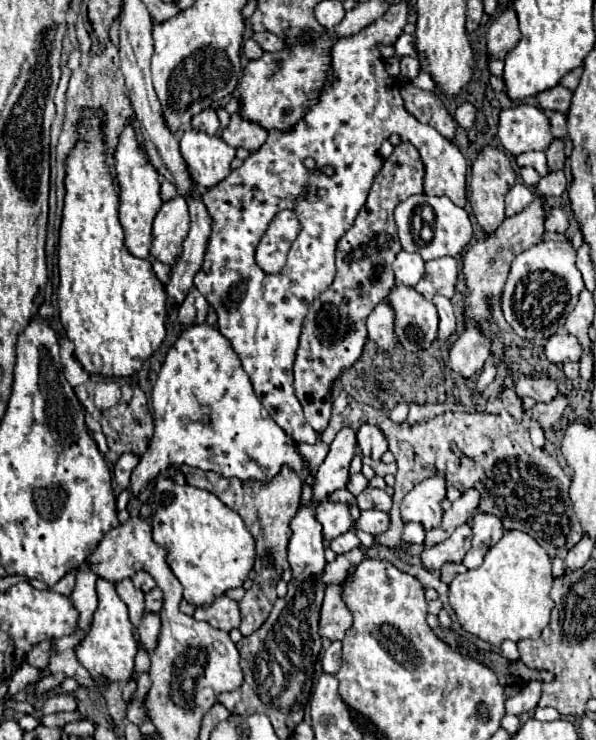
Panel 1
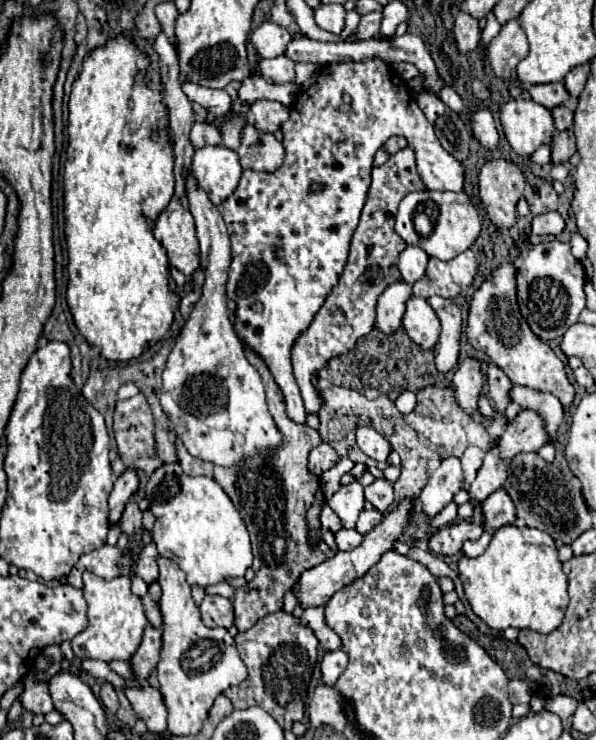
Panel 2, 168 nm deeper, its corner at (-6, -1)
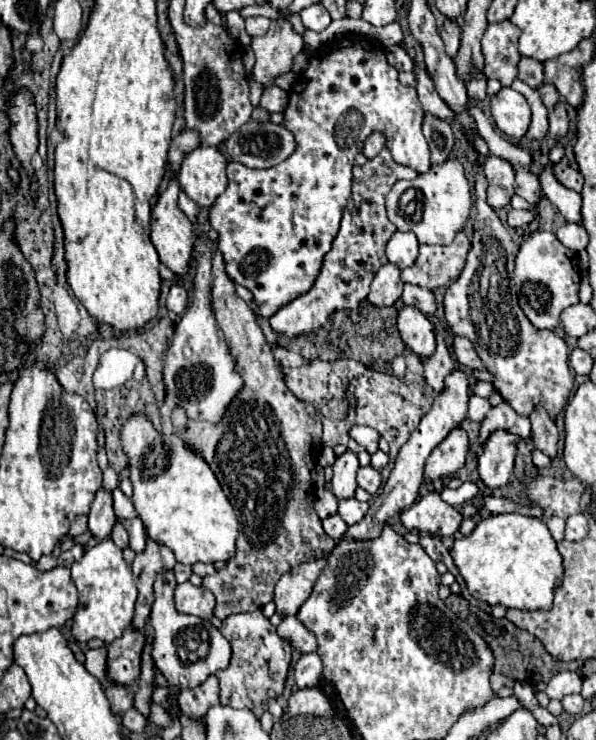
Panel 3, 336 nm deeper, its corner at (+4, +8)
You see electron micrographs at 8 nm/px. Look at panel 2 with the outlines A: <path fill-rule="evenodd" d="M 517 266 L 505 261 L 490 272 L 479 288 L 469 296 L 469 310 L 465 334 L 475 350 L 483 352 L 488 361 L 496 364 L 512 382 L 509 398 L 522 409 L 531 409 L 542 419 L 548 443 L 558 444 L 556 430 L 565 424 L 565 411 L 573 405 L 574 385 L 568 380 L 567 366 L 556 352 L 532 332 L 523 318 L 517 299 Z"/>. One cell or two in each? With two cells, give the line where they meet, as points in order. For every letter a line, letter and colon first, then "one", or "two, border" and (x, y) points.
A: two, border (513, 385), (524, 385), (534, 390), (551, 393), (565, 410)

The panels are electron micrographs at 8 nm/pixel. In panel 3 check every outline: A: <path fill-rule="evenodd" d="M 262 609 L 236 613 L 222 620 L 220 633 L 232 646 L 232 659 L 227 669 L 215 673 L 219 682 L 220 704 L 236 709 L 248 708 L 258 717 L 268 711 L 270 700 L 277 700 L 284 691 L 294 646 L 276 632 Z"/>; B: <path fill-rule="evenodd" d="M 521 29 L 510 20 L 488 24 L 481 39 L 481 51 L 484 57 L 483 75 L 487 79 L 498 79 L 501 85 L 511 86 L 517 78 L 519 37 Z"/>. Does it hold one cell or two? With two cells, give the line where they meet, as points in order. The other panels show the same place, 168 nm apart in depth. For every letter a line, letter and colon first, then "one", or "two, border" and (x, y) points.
A: one
B: one

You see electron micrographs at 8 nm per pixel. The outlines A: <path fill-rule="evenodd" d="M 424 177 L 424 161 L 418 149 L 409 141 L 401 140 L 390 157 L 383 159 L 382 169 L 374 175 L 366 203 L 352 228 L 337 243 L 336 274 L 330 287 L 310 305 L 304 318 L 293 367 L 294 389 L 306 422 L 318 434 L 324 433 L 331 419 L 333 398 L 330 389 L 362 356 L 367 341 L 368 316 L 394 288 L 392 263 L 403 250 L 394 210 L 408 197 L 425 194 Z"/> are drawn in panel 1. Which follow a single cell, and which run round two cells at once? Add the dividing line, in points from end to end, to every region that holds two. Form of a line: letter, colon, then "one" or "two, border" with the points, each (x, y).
A: one

